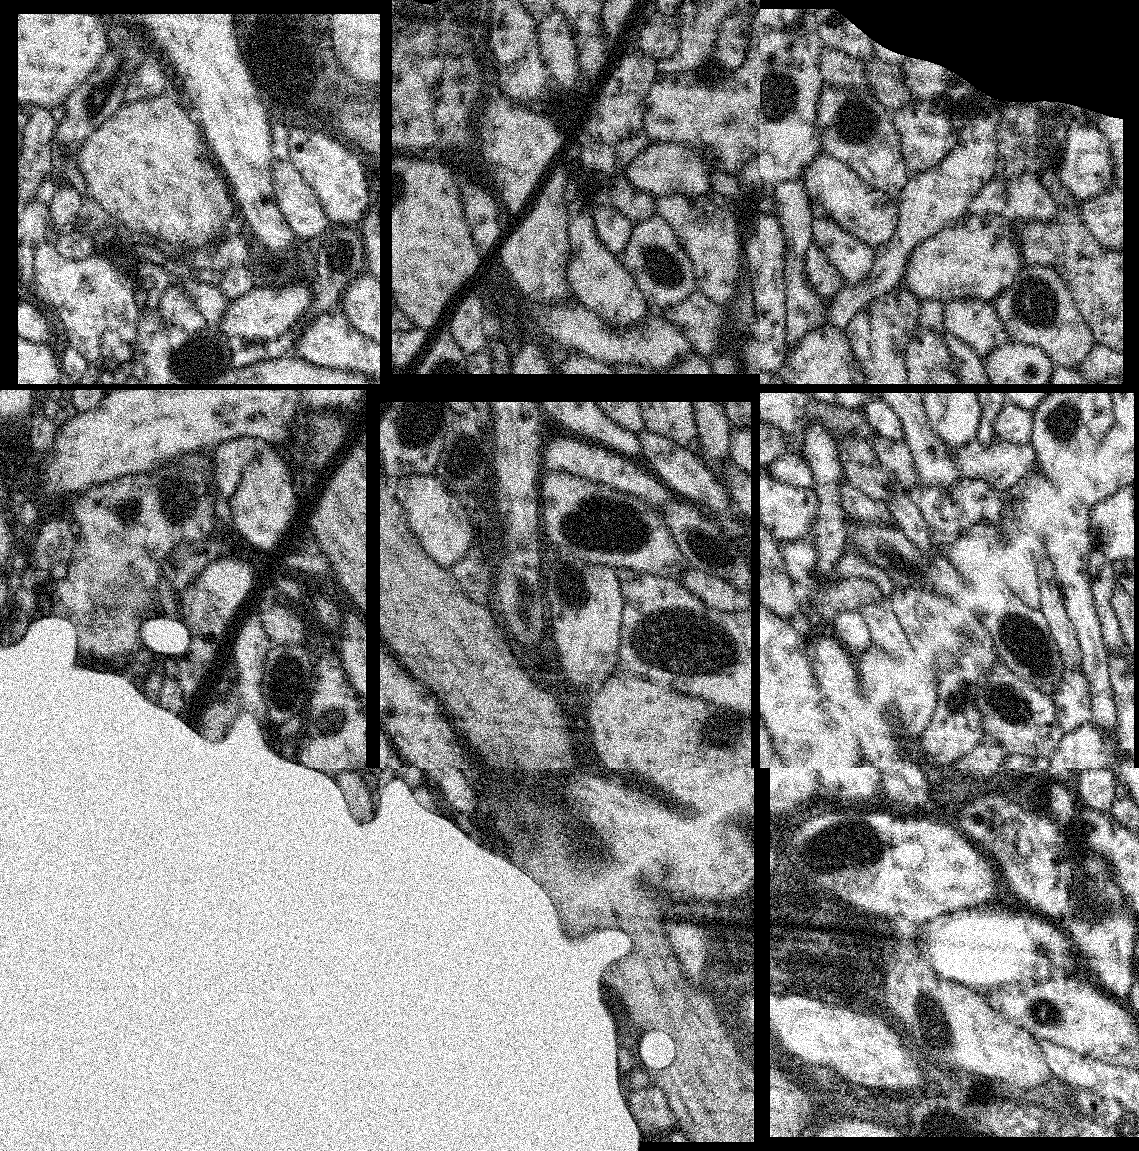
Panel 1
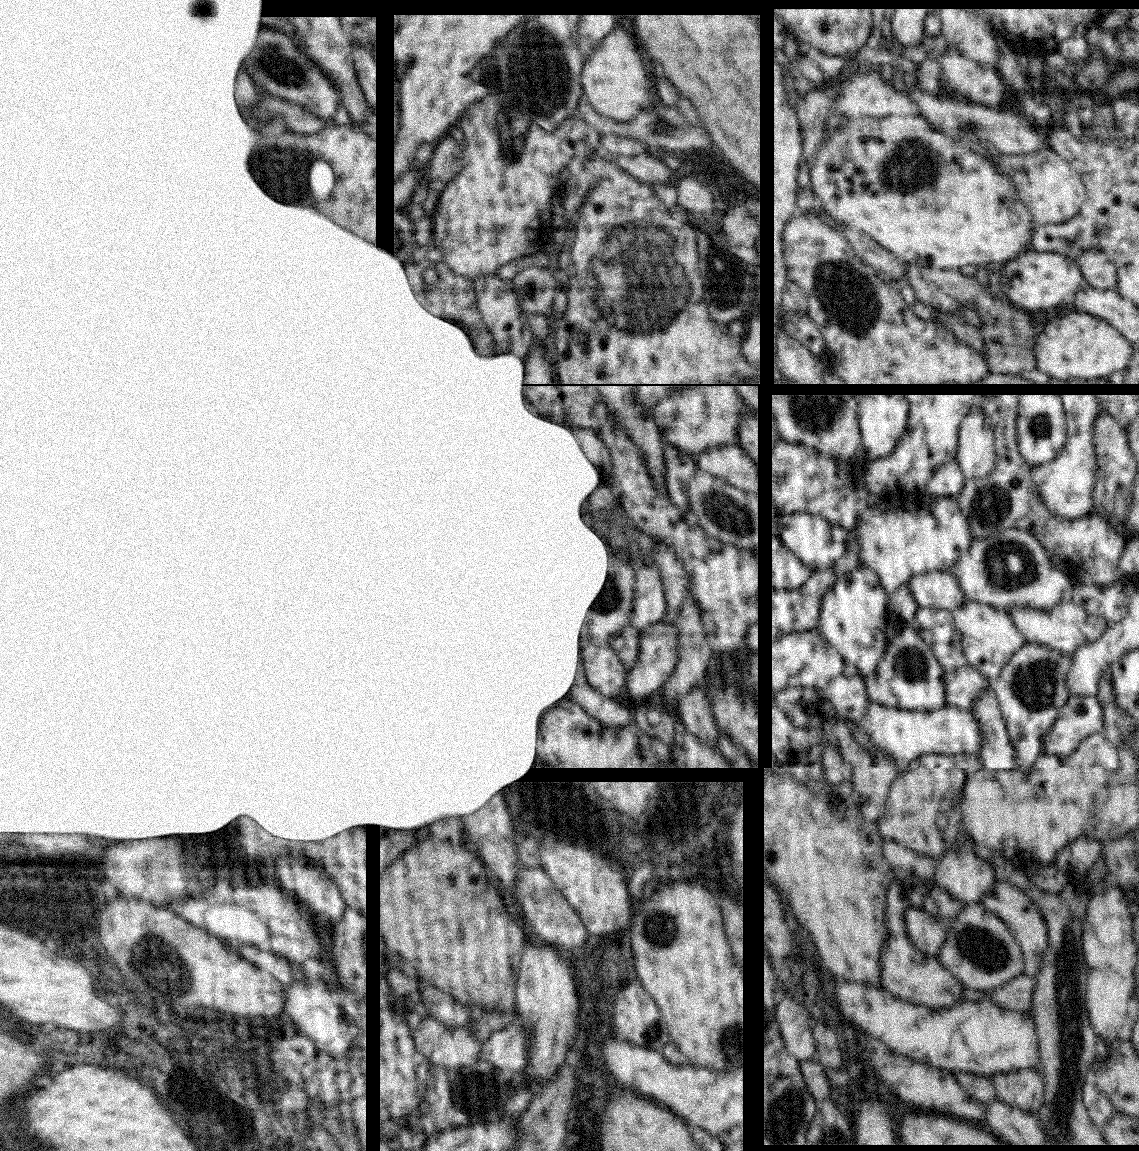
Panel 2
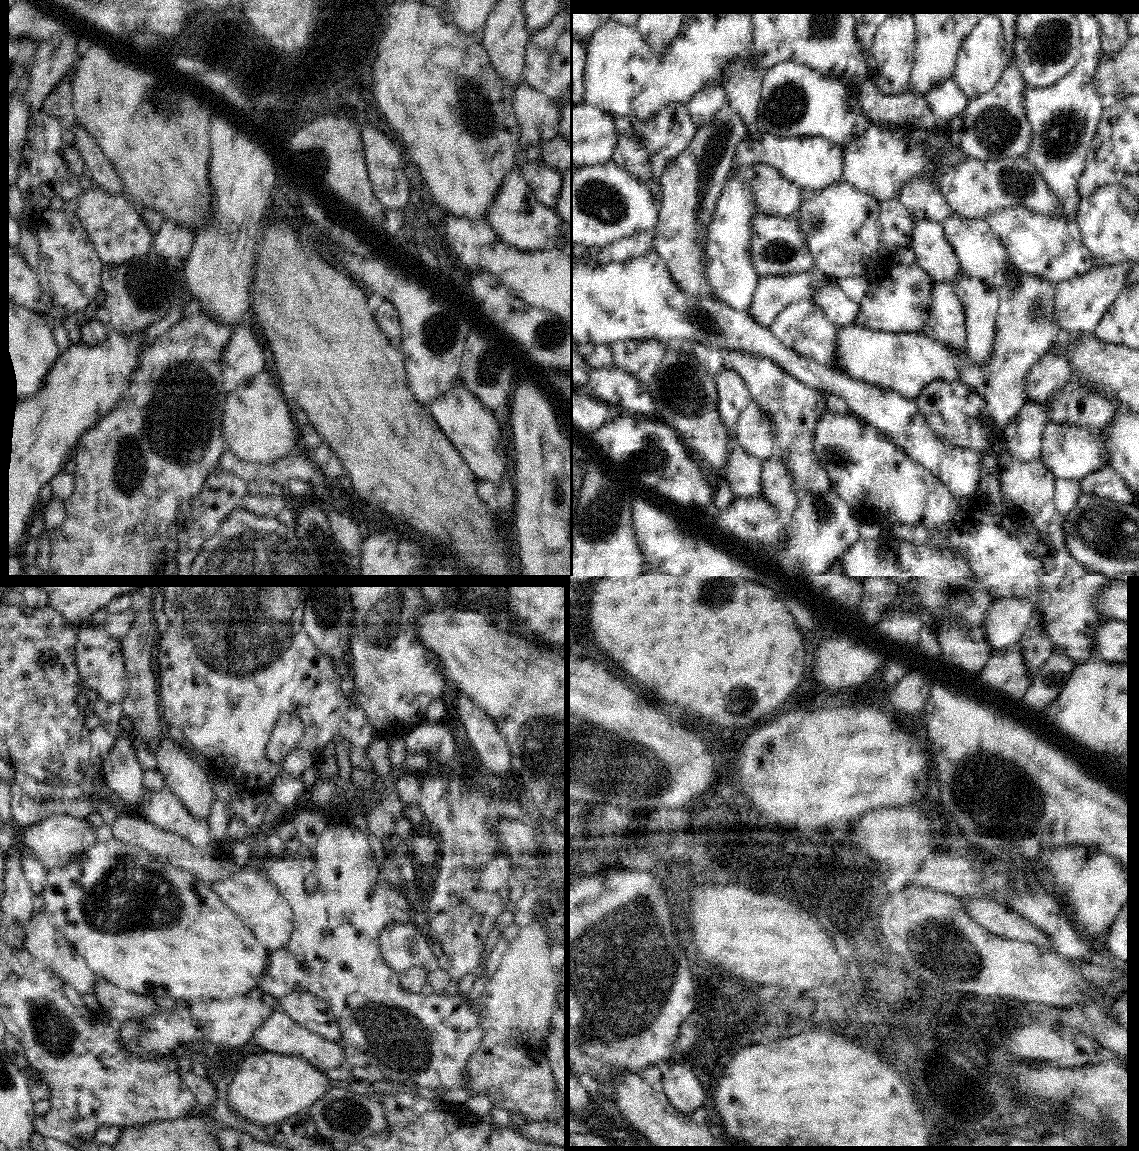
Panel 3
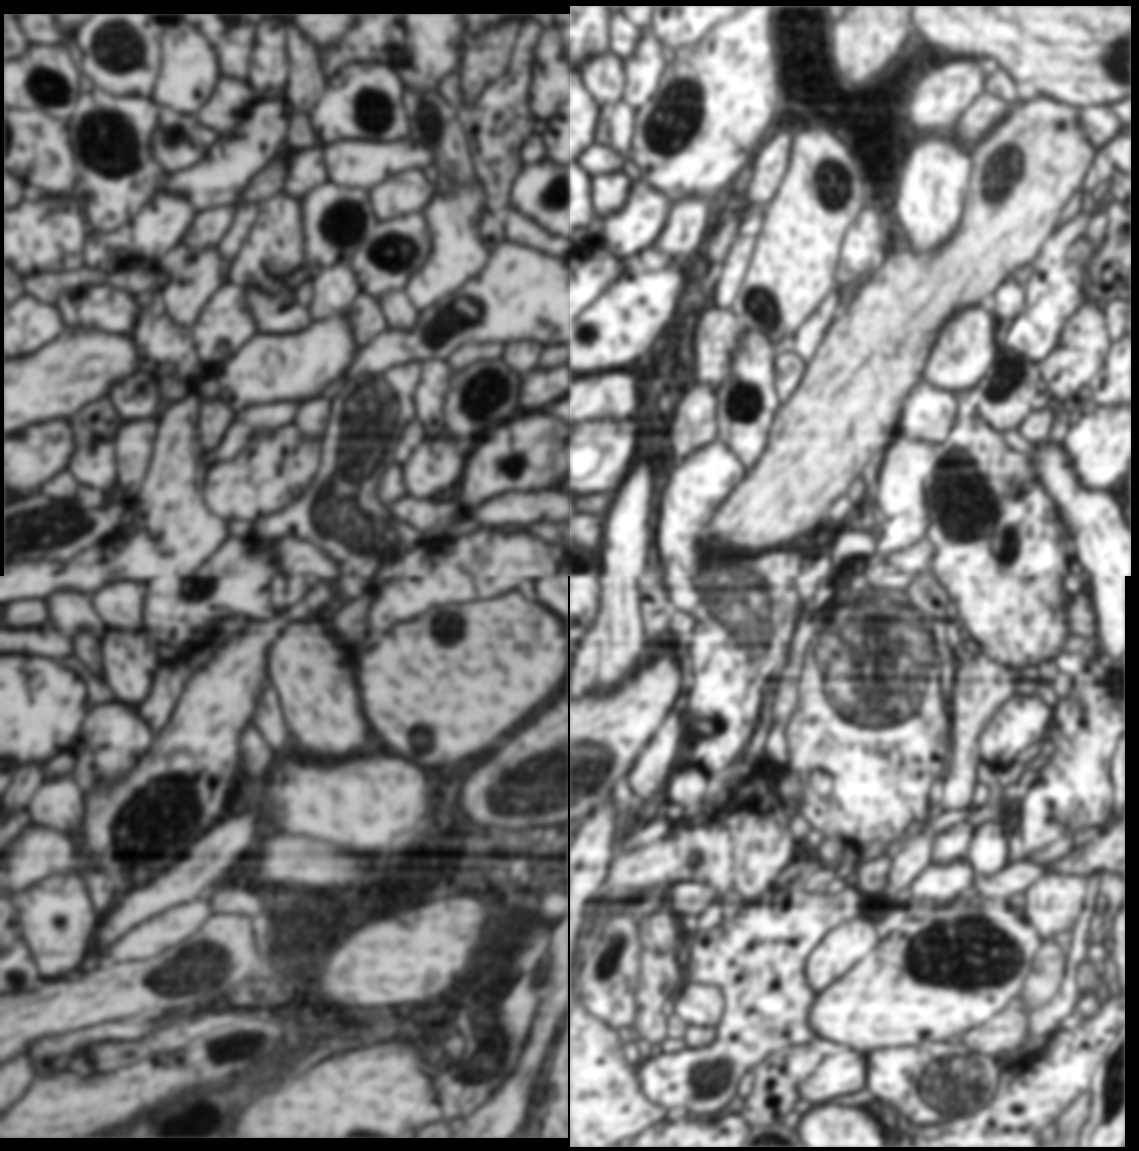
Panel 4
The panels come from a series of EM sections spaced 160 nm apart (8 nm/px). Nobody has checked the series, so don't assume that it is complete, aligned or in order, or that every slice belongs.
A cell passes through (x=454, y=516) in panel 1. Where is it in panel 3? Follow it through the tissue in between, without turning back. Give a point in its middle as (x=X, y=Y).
(x=471, y=427)

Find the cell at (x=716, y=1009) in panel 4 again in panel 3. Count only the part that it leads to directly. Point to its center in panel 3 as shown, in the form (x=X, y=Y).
(x=403, y=946)

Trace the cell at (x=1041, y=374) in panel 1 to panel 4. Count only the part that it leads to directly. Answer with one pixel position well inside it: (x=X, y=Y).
(x=208, y=228)

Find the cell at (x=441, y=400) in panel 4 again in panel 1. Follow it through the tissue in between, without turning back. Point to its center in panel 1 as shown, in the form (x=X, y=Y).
(x=794, y=470)

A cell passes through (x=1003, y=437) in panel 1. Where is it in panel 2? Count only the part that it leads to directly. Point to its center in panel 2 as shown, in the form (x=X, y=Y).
(x=965, y=686)

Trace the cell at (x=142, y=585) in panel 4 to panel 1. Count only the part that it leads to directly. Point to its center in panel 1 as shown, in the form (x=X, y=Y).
(x=1073, y=703)

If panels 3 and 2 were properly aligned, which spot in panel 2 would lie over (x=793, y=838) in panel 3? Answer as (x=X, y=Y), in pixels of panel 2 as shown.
(x=9, y=879)

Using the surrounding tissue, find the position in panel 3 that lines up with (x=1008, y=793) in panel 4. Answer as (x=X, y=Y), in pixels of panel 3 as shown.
(x=102, y=749)

